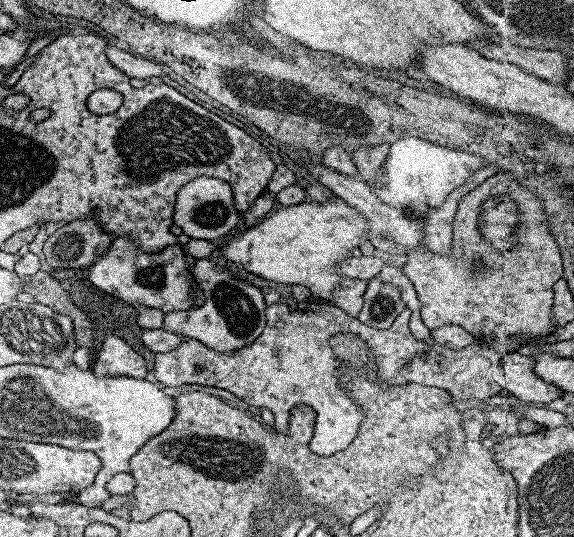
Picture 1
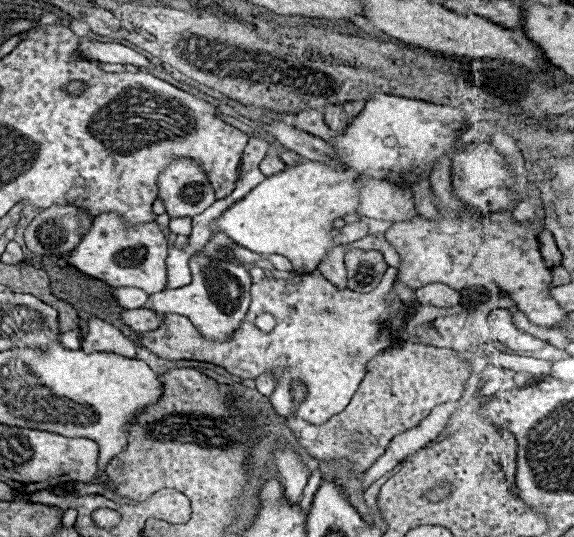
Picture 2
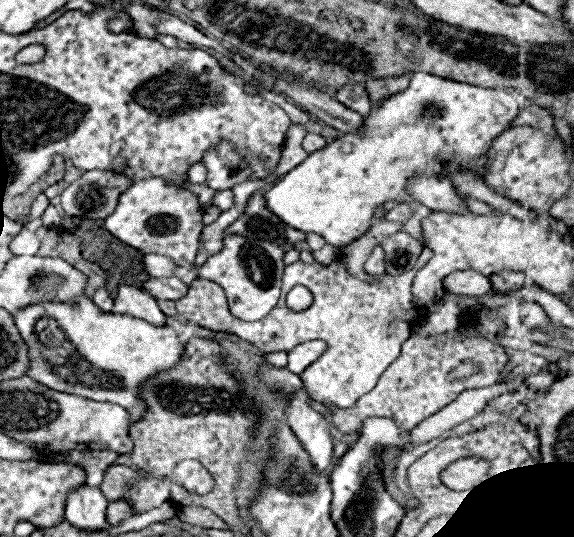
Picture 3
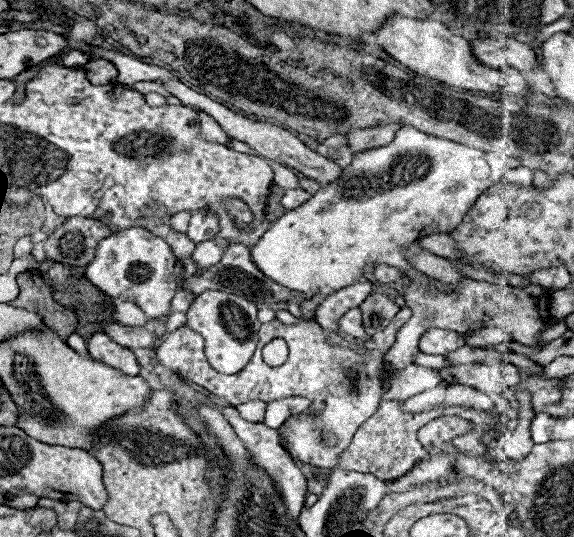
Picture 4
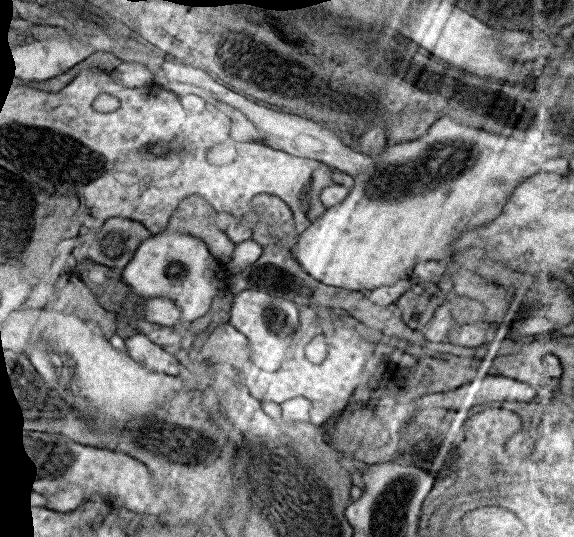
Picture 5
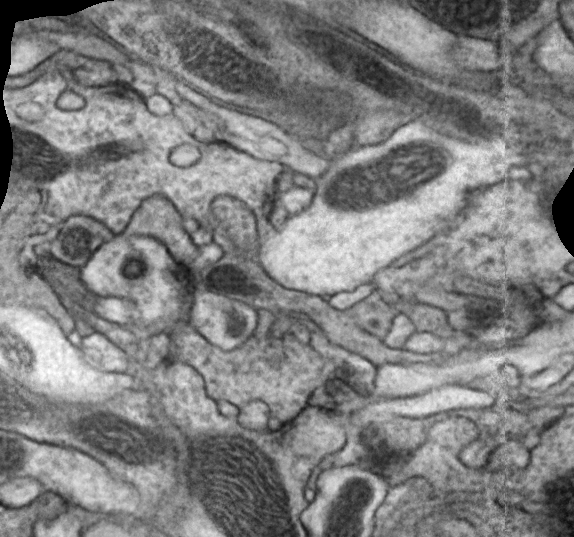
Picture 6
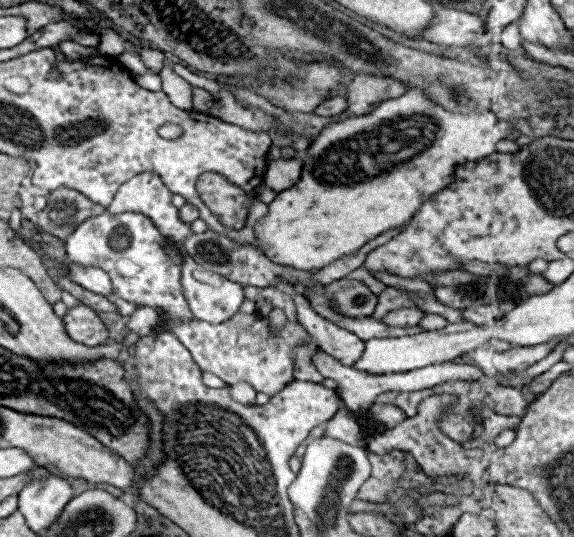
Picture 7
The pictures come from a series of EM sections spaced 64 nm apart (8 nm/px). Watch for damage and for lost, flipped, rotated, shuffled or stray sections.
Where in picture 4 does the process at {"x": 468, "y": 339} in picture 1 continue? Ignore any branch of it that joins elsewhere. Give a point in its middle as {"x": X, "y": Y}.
{"x": 436, "y": 341}

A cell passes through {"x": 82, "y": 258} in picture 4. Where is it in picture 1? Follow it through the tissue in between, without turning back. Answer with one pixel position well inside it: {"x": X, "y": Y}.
{"x": 83, "y": 243}

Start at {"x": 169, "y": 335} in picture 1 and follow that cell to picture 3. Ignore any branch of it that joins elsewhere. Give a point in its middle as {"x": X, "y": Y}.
{"x": 169, "y": 289}

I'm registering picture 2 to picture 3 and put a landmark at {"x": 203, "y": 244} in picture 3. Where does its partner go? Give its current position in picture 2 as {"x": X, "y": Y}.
{"x": 167, "y": 273}

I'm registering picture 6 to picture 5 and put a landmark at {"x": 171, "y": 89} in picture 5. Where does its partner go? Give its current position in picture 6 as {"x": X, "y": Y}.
{"x": 136, "y": 88}

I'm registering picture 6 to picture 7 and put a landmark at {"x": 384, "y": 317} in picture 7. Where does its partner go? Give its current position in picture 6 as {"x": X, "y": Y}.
{"x": 397, "y": 343}

